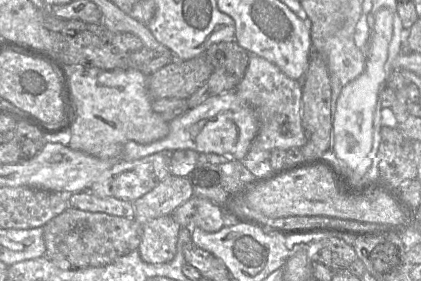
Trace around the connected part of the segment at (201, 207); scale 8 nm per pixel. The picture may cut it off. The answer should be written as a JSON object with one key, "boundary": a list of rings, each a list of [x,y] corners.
{"boundary":[[[193,197],[180,207],[171,216],[182,228],[200,228],[213,233],[224,227],[222,207],[206,198]]]}

